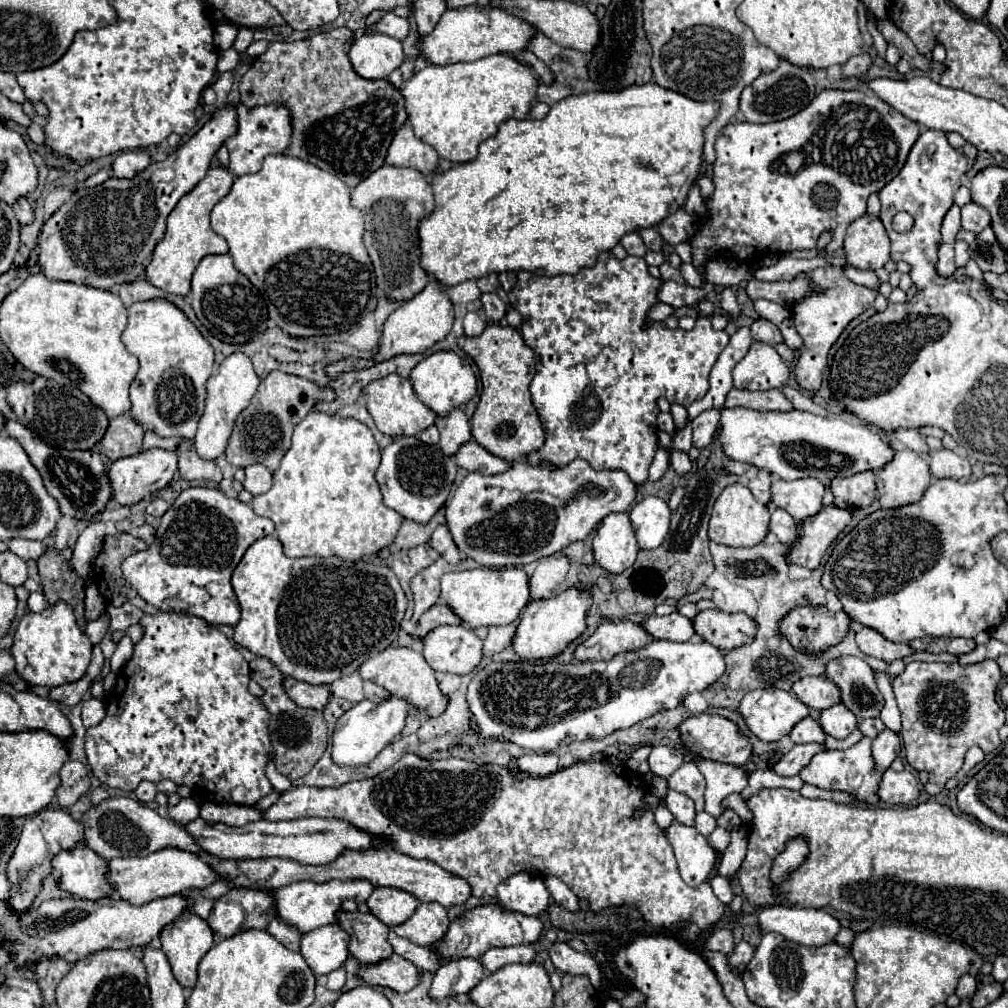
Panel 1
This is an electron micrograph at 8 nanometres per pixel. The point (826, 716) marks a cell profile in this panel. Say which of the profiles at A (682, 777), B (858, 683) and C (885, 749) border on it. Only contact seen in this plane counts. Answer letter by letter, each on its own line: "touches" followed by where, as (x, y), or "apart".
A: apart
B: touches (850, 710)
C: apart

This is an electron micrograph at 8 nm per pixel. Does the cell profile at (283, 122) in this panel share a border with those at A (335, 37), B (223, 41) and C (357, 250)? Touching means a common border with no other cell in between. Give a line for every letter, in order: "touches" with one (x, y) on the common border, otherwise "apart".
A: touches (275, 103)
B: apart
C: touches (261, 165)

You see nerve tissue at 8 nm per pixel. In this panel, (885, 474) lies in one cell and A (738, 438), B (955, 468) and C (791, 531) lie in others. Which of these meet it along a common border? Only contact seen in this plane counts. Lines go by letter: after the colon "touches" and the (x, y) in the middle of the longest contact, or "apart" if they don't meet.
A: touches (886, 462)
B: touches (930, 469)
C: apart

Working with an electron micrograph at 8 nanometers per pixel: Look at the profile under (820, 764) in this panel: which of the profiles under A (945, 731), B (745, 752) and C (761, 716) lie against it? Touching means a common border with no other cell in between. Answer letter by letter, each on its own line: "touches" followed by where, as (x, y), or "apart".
A: apart
B: apart
C: apart

